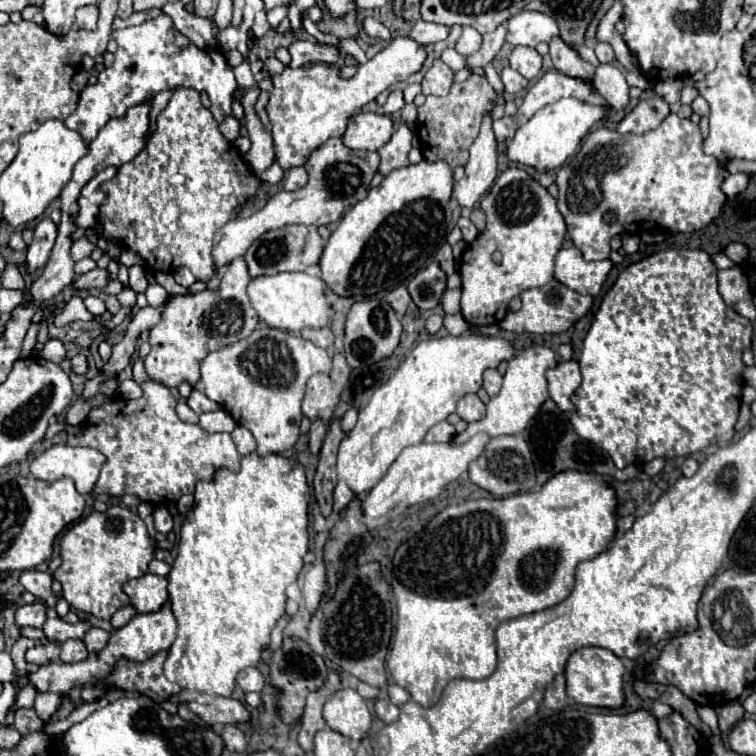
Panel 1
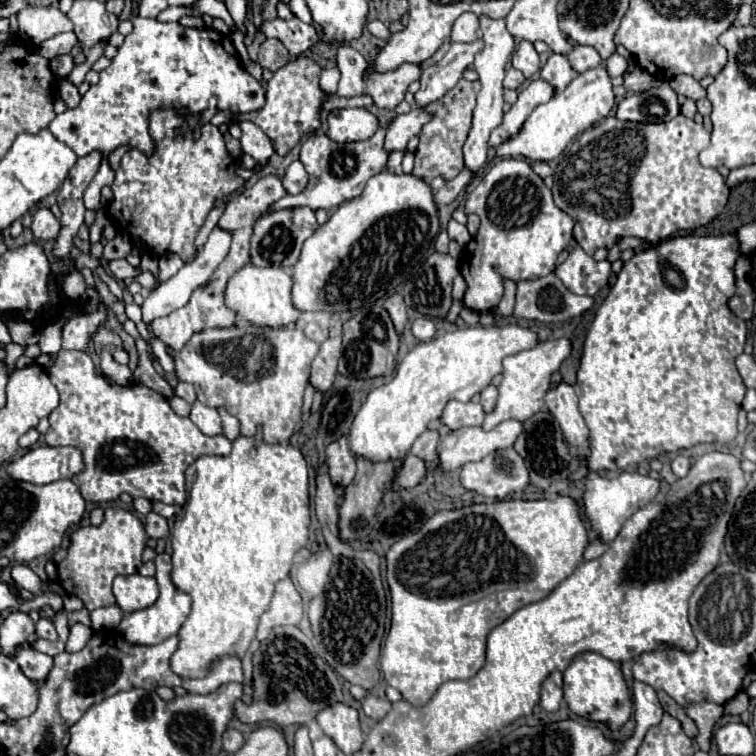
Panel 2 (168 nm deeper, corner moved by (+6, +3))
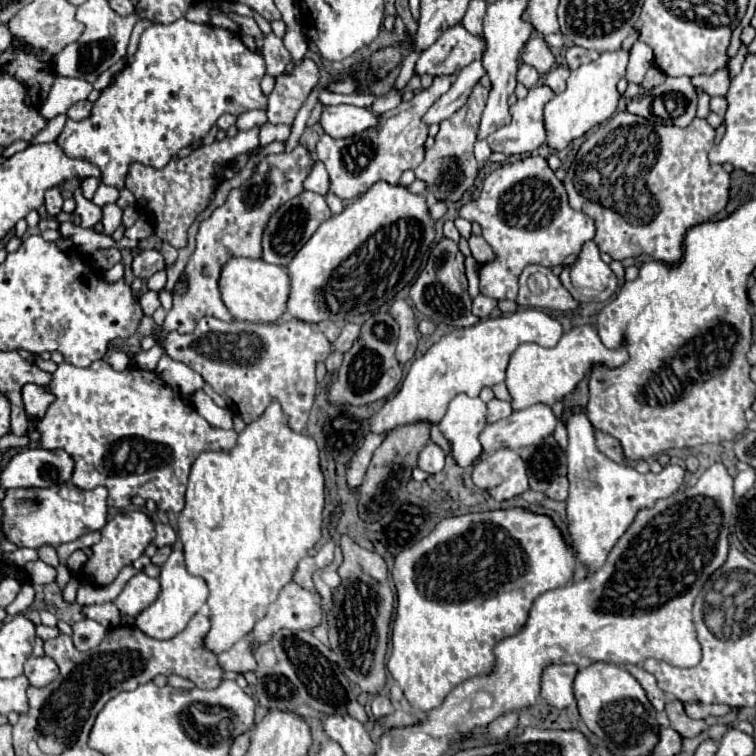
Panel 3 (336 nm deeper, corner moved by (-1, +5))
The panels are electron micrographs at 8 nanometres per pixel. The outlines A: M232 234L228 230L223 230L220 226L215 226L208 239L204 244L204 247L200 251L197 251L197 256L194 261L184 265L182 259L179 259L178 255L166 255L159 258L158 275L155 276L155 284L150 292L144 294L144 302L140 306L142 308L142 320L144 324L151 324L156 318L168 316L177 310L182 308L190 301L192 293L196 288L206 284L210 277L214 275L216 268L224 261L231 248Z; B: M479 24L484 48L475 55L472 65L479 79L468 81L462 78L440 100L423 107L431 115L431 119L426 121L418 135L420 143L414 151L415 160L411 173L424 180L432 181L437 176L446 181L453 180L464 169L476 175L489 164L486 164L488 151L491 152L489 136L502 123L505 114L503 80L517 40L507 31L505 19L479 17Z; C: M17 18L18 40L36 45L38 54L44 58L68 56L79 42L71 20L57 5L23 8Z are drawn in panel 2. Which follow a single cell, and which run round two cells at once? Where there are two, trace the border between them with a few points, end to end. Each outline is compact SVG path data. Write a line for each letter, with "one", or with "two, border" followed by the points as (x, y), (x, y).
A: two, border (185, 265), (170, 277), (156, 286)
B: two, border (479, 79), (480, 88), (472, 110), (470, 127), (462, 144), (462, 163), (465, 168)
C: two, border (72, 31), (56, 33), (36, 46)

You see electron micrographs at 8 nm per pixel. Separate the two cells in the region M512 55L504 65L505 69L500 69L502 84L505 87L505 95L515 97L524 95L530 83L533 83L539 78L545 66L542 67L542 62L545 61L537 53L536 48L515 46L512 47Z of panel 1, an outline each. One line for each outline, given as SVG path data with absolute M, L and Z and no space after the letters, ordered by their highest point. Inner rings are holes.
M515 46L510 50L512 50L512 55L506 63L511 69L518 71L530 83L539 78L545 69L545 66L542 67L545 58L537 53L536 48Z
M504 65L505 69L500 69L502 84L505 87L505 95L510 97L515 97L519 95L524 95L527 88L530 86L530 82L523 77L515 69L511 69L509 65Z

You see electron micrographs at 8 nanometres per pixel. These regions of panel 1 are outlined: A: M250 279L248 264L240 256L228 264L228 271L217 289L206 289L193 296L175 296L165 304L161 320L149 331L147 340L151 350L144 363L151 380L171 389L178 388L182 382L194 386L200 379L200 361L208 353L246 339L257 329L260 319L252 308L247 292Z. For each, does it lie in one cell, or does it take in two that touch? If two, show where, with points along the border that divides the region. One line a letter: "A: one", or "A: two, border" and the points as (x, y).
A: one

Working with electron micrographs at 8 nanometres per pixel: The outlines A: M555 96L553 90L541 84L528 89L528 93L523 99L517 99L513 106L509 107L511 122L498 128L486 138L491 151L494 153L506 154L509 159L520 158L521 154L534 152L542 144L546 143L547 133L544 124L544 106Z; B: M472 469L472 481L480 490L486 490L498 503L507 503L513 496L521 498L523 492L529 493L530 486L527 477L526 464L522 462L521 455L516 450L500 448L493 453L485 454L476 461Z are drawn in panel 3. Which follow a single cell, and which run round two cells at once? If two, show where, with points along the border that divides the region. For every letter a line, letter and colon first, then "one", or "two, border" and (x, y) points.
A: one
B: one

